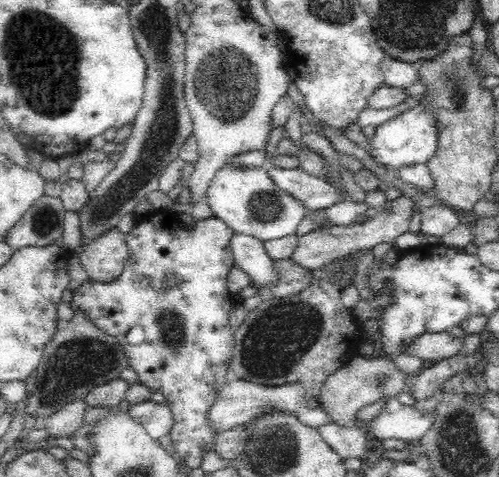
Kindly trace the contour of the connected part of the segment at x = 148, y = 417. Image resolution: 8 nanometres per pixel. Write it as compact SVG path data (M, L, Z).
M150 400L131 405L127 410L127 417L139 423L149 437L156 441L166 434L170 435L171 427L175 422L168 406L158 405Z

